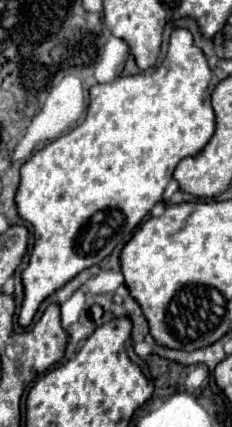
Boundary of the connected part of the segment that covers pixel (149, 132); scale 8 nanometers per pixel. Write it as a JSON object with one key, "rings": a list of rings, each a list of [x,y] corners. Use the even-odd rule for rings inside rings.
{"rings":[[[178,28],[172,32],[170,36],[170,44],[168,44],[168,52],[166,52],[166,58],[162,62],[160,68],[156,68],[152,74],[140,74],[140,76],[122,76],[122,78],[116,78],[108,84],[96,84],[90,88],[90,104],[88,104],[88,112],[86,112],[86,118],[80,126],[64,132],[62,136],[58,136],[56,140],[48,142],[46,146],[42,146],[40,150],[36,150],[32,154],[30,160],[26,160],[22,166],[20,166],[20,184],[18,184],[18,190],[16,190],[16,208],[18,208],[18,216],[32,226],[34,230],[34,246],[32,246],[32,254],[30,254],[30,262],[26,266],[26,270],[22,272],[22,286],[24,286],[24,302],[22,302],[22,308],[20,308],[20,316],[18,316],[18,324],[22,328],[26,328],[38,306],[50,296],[54,294],[58,288],[62,288],[66,282],[70,282],[76,274],[80,274],[82,270],[94,266],[94,264],[100,264],[112,250],[114,246],[120,242],[120,240],[126,240],[130,238],[132,230],[148,216],[148,212],[152,210],[152,206],[156,202],[160,202],[162,198],[162,192],[166,188],[166,184],[170,182],[172,178],[172,172],[176,168],[176,164],[186,158],[186,156],[192,156],[196,152],[200,152],[208,140],[212,138],[214,134],[214,110],[212,110],[212,104],[210,104],[210,94],[212,94],[212,72],[208,68],[208,62],[206,62],[206,56],[202,54],[202,50],[198,50],[192,42],[192,34],[184,28]]]}

